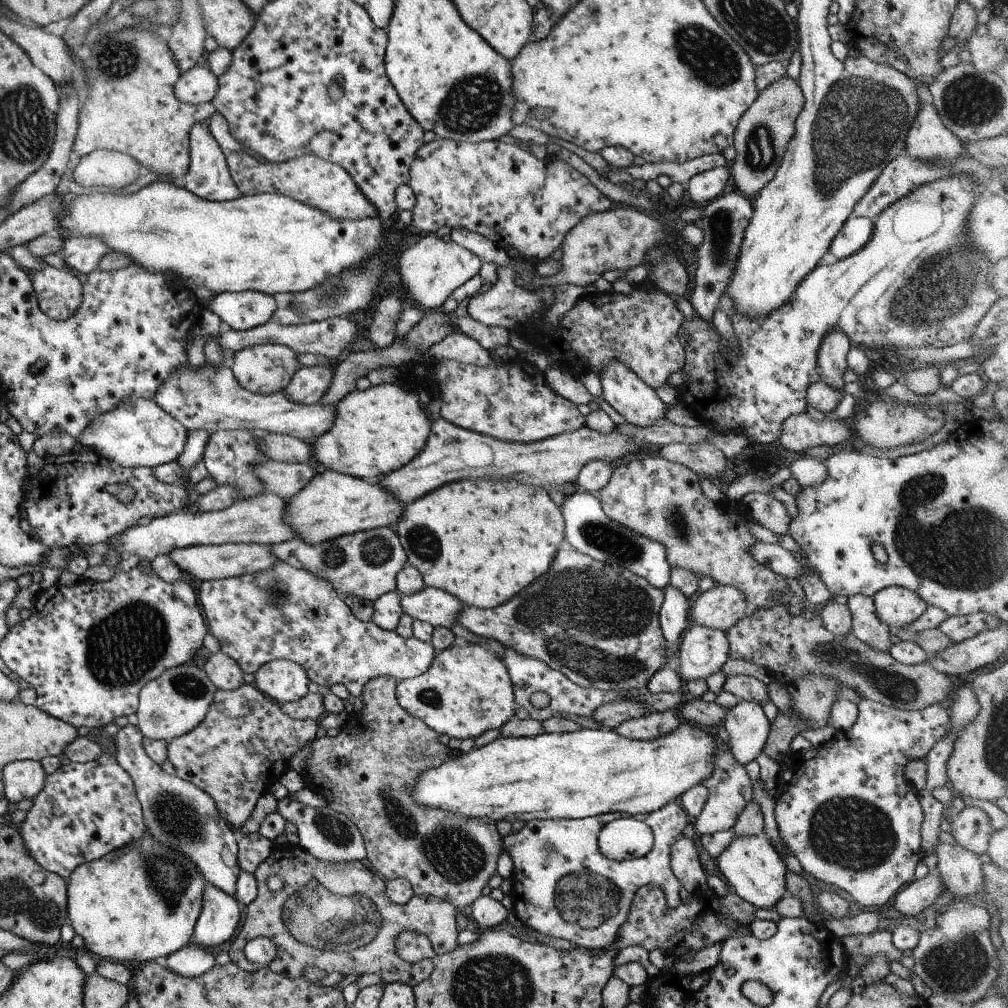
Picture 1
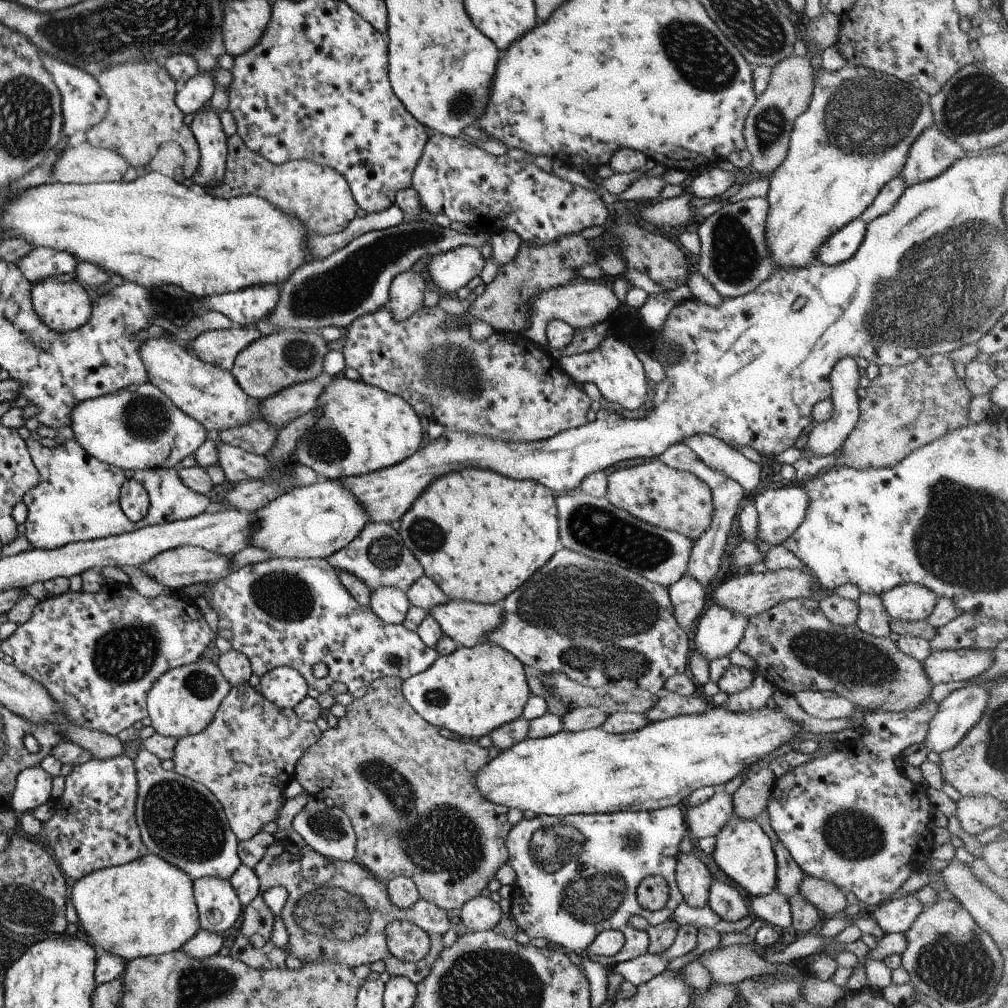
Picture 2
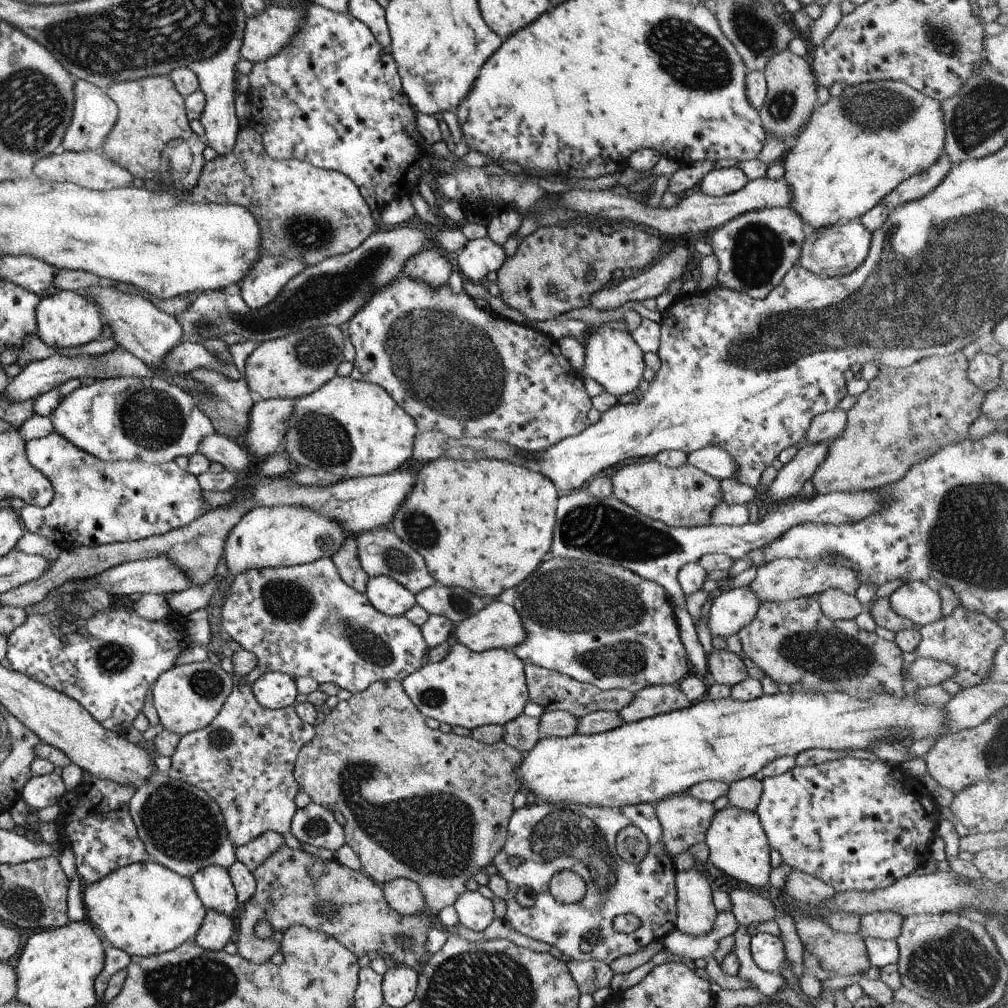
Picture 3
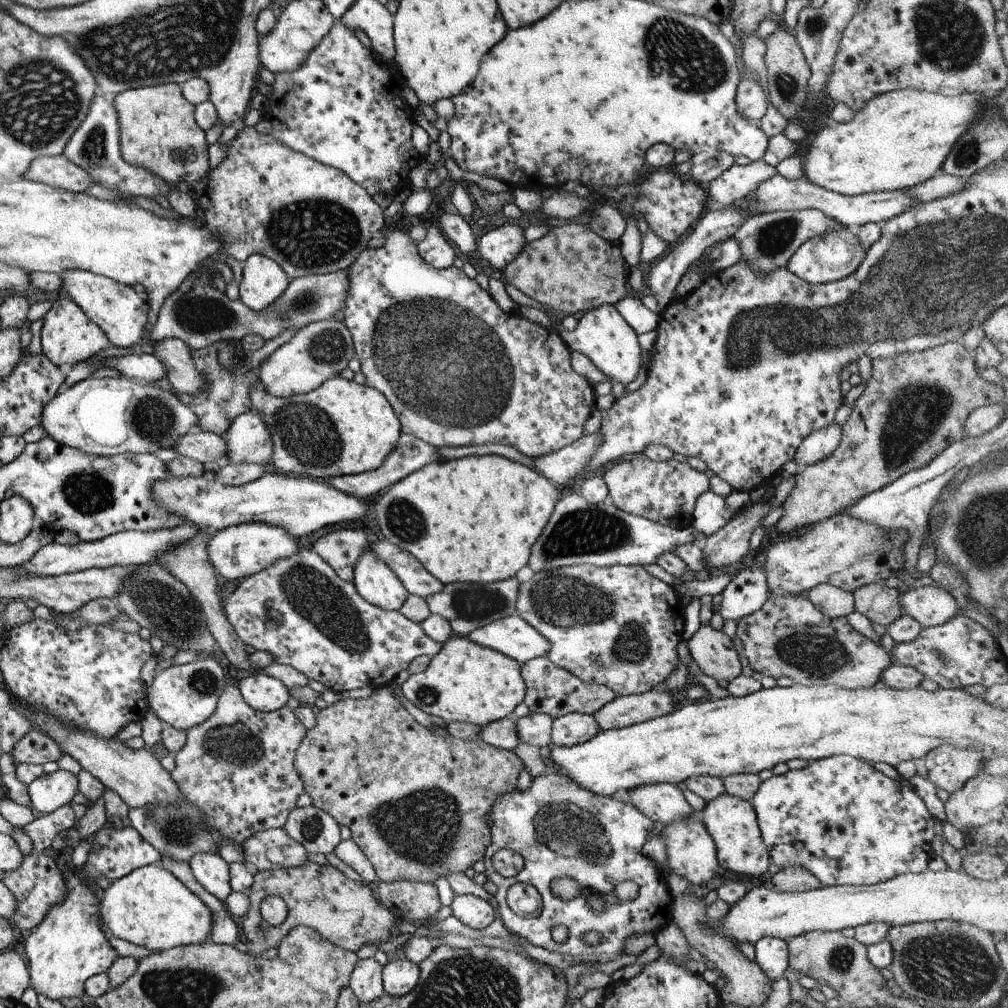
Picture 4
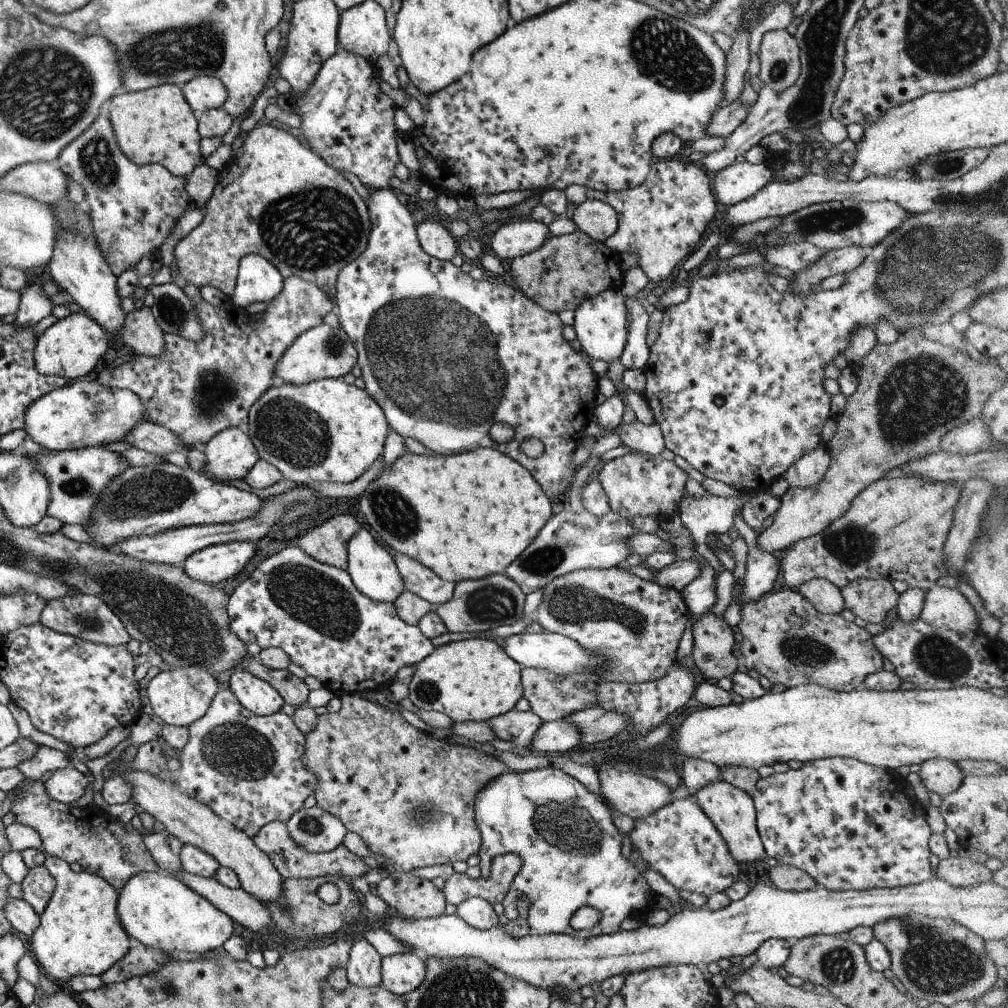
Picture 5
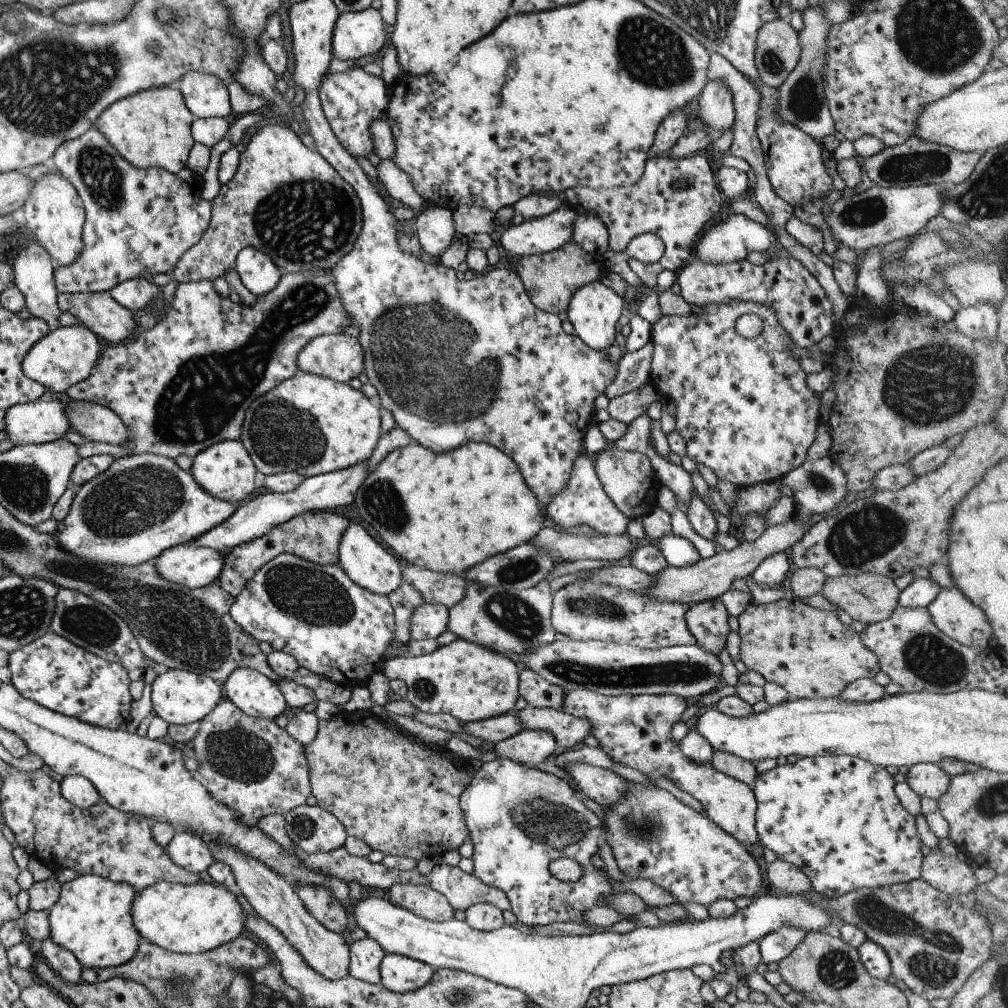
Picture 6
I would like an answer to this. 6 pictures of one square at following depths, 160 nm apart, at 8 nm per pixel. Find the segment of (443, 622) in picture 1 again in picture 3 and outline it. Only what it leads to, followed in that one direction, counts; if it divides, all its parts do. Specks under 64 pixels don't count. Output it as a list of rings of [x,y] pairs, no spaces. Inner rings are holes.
[[[493,600],[473,616],[462,620],[460,623],[453,624],[452,631],[453,638],[449,636],[447,642],[449,645],[461,643],[475,652],[483,652],[489,649],[511,651],[526,640],[526,632],[517,611],[512,606],[497,600]]]

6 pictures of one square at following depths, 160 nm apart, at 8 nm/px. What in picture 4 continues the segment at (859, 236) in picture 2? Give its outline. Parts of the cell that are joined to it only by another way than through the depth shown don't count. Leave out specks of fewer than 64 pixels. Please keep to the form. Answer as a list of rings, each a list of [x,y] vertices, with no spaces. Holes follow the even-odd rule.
[[[843,228],[840,231],[833,231],[807,239],[790,256],[785,268],[791,274],[808,283],[832,283],[845,278],[857,268],[865,254],[865,249],[858,243],[854,232],[852,228]]]

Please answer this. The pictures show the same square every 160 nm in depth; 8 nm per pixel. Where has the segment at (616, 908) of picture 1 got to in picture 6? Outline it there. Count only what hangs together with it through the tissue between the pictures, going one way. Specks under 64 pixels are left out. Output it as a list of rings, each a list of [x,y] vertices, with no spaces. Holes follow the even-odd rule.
[[[496,758],[482,763],[472,774],[461,791],[459,806],[472,843],[472,873],[483,884],[505,893],[510,902],[509,909],[520,927],[567,921],[578,923],[583,910],[593,905],[604,906],[604,900],[611,893],[617,893],[605,880],[605,872],[599,872],[589,863],[589,857],[599,847],[602,824],[563,779],[509,759]],[[561,857],[571,858],[581,867],[581,875],[576,882],[559,881],[549,874],[548,862]]]

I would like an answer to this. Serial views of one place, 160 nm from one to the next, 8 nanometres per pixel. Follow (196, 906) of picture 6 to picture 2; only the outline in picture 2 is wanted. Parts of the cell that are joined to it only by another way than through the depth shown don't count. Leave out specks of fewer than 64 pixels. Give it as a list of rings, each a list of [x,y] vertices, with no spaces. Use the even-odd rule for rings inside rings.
[[[153,853],[114,867],[90,872],[70,883],[70,898],[84,937],[91,938],[95,946],[121,957],[125,962],[149,955],[162,955],[181,948],[200,928],[198,910],[192,895],[192,880],[176,866]]]

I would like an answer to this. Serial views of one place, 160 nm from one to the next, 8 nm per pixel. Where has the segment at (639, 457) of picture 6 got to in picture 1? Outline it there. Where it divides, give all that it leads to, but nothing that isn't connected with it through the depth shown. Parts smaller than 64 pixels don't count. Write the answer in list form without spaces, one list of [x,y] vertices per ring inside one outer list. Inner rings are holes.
[[[645,456],[642,460],[631,460],[627,464],[617,466],[611,472],[607,484],[595,495],[603,514],[609,520],[629,528],[631,532],[643,538],[649,538],[651,542],[659,542],[665,550],[665,560],[669,568],[677,566],[693,572],[698,579],[709,576],[715,585],[737,588],[743,594],[745,602],[753,606],[754,611],[759,608],[783,606],[791,600],[793,593],[784,578],[771,572],[767,566],[755,562],[749,554],[749,546],[757,540],[747,530],[747,526],[753,522],[757,524],[757,521],[749,514],[745,504],[741,500],[730,502],[724,499],[720,503],[709,500],[700,489],[697,474],[689,468],[664,460],[661,456]],[[775,593],[779,593],[779,599],[774,598]]]

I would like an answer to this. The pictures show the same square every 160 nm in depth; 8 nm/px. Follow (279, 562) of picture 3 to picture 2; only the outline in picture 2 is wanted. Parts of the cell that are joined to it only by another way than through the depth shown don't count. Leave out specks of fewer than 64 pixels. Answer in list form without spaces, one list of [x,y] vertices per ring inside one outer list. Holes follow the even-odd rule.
[[[323,478],[314,485],[297,487],[283,493],[265,506],[258,508],[253,514],[254,521],[248,536],[248,544],[256,549],[264,550],[273,559],[325,559],[326,556],[347,546],[368,522],[362,505],[343,488],[338,480]]]

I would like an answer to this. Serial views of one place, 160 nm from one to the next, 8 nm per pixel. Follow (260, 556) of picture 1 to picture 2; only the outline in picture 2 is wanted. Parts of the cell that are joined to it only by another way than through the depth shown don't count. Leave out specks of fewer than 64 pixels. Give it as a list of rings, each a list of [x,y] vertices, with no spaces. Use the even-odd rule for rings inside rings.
[[[183,545],[156,554],[147,562],[142,562],[137,567],[139,567],[139,570],[145,576],[153,578],[157,584],[169,588],[171,592],[177,592],[178,589],[185,588],[187,585],[212,583],[215,580],[227,576],[230,568],[230,557],[224,557],[223,555],[199,548],[198,546]]]

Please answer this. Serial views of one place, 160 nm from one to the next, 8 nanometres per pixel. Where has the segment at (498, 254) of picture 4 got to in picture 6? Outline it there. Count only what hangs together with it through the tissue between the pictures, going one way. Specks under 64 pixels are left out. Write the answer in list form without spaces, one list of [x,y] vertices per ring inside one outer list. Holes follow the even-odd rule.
[[[561,202],[549,214],[509,226],[498,242],[501,248],[520,257],[548,253],[572,240],[572,224],[576,216],[577,210]]]

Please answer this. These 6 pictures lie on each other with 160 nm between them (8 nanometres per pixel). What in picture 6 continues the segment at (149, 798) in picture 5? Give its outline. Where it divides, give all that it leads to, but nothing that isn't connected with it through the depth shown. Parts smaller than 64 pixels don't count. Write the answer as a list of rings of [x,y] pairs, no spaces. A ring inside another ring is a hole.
[[[207,843],[215,861],[227,864],[233,871],[239,892],[251,905],[256,914],[283,935],[283,938],[300,954],[300,957],[323,978],[334,981],[348,976],[348,944],[342,935],[327,930],[304,908],[293,886],[276,872],[259,861],[245,857],[234,847]]]

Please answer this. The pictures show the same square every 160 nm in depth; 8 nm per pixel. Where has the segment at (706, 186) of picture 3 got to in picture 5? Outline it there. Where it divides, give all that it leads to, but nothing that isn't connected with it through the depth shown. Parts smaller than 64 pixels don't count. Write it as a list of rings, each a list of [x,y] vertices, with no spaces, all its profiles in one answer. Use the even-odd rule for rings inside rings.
[[[745,161],[718,170],[712,180],[714,197],[731,206],[753,196],[773,178],[774,167],[766,162],[756,165]]]

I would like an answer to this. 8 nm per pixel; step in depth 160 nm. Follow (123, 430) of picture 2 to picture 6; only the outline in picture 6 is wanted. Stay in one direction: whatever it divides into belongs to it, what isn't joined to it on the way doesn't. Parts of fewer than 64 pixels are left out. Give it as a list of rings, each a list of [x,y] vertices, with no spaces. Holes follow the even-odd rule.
[[[47,396],[37,399],[35,402],[14,404],[5,411],[3,417],[4,425],[1,431],[3,431],[6,434],[6,438],[9,438],[15,445],[36,445],[51,442],[56,438],[63,437],[64,432],[70,428],[64,415],[64,408],[67,405],[68,403],[62,406],[57,400],[50,400]]]

